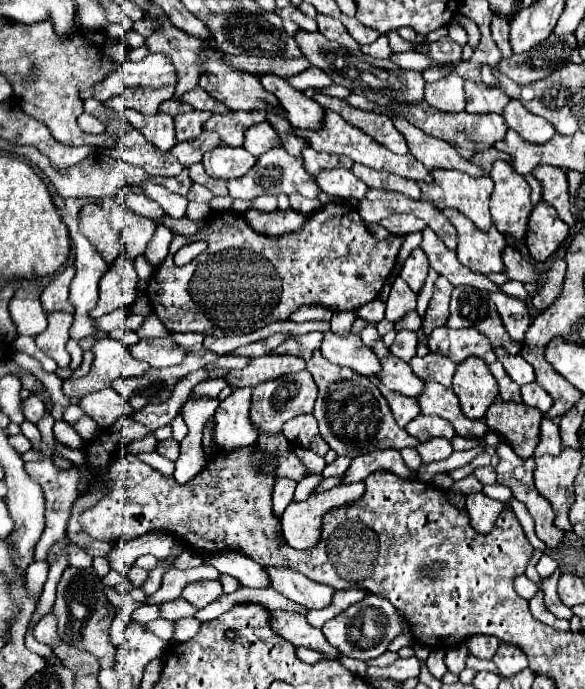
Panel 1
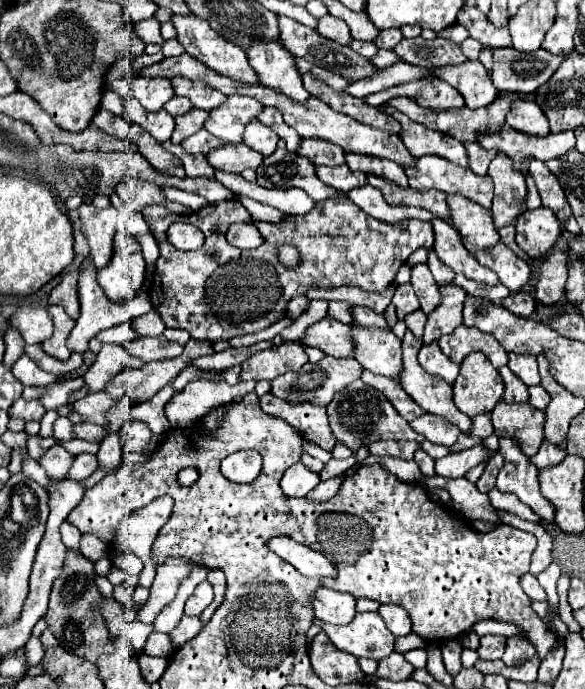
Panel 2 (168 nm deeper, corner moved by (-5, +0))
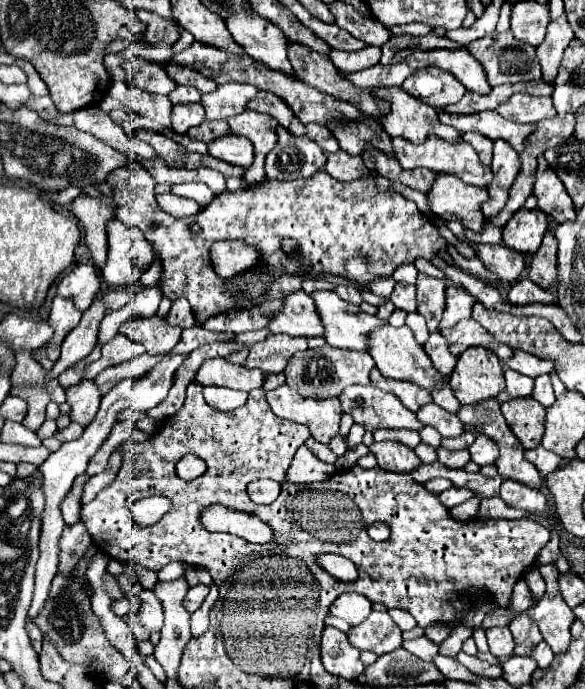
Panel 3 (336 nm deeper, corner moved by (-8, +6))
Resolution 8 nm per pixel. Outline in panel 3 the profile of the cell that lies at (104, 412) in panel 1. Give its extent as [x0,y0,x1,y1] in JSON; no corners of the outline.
[66,380,102,426]

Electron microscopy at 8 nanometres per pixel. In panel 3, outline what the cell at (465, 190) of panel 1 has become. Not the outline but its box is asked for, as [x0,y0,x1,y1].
[392,136,492,188]

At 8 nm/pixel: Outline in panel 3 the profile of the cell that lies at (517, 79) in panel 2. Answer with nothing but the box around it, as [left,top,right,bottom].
[466,34,542,86]

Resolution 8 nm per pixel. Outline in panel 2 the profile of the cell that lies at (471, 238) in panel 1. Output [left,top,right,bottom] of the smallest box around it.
[447,194,499,254]

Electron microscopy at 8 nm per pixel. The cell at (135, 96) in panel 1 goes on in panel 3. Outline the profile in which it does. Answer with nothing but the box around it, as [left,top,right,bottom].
[124,58,176,96]

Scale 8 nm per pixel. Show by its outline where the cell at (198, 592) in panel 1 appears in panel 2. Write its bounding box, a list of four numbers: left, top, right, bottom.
[185,580,213,616]

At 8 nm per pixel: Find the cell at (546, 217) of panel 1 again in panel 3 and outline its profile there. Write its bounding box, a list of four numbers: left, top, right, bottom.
[504,208,548,254]

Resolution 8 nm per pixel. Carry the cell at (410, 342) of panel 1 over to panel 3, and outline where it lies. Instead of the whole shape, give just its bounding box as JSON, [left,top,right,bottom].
[368,326,448,392]

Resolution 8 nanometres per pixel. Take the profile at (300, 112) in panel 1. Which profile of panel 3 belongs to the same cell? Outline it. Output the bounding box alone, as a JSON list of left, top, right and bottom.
[226,12,294,76]

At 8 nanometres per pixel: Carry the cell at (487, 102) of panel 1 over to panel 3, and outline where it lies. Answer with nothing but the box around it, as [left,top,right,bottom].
[426,48,492,94]

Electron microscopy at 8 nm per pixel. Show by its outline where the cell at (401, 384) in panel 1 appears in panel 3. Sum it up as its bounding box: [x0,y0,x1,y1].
[314,292,388,352]

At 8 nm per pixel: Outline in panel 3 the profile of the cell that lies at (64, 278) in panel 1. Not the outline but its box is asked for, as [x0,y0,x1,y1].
[58,264,100,312]

